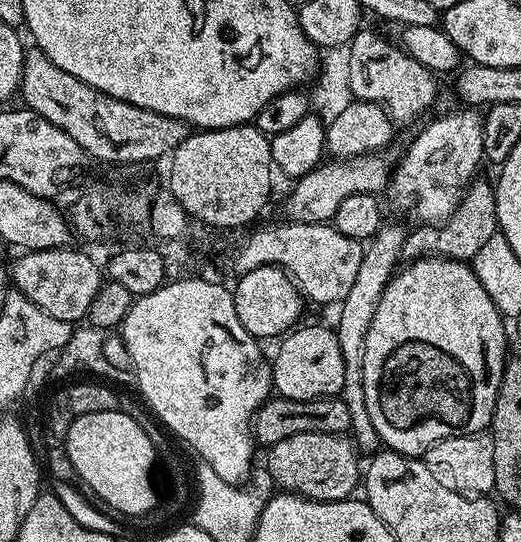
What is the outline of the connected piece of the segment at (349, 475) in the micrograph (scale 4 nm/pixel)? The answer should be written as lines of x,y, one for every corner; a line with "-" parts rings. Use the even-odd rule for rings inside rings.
301,432
297,436
285,436
285,440
277,440
266,454
265,463
280,491
300,494
302,498
312,498
315,502
350,499
355,486
357,490
361,482
360,451
350,437
341,434

